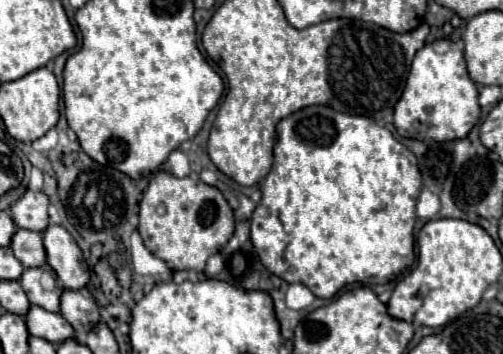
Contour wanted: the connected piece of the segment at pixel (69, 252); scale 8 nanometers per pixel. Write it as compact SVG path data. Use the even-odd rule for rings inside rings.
M50 225L42 235L48 265L56 271L64 289L84 289L90 281L90 269L74 237L60 225Z

